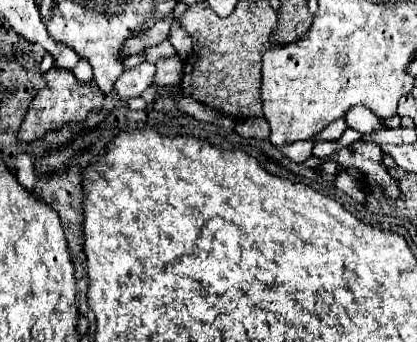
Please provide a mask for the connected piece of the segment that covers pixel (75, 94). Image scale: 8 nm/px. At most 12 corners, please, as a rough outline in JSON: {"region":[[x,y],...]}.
{"region":[[49,69],[17,133],[31,143],[101,111],[105,95]]}

